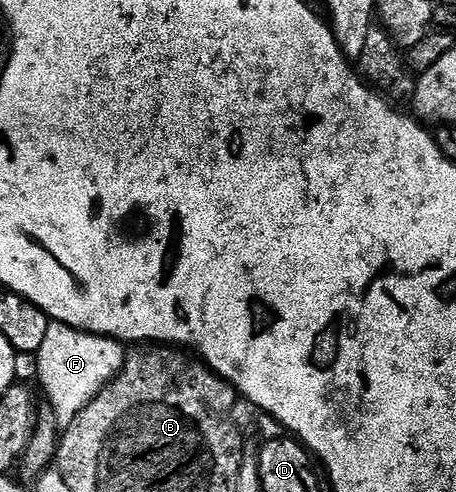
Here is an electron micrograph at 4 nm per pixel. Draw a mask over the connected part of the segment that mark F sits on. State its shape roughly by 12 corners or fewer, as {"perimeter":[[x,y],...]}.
{"perimeter":[[52,321],[33,362],[67,428],[118,375],[118,339]]}

